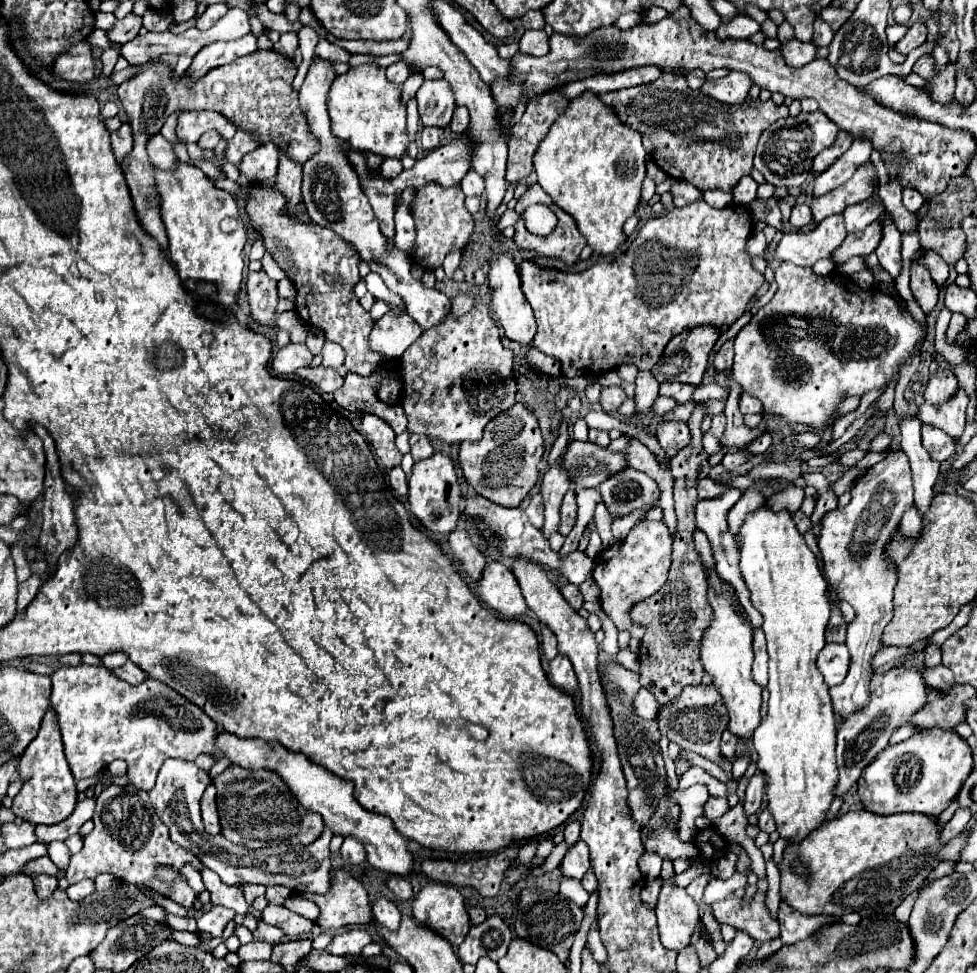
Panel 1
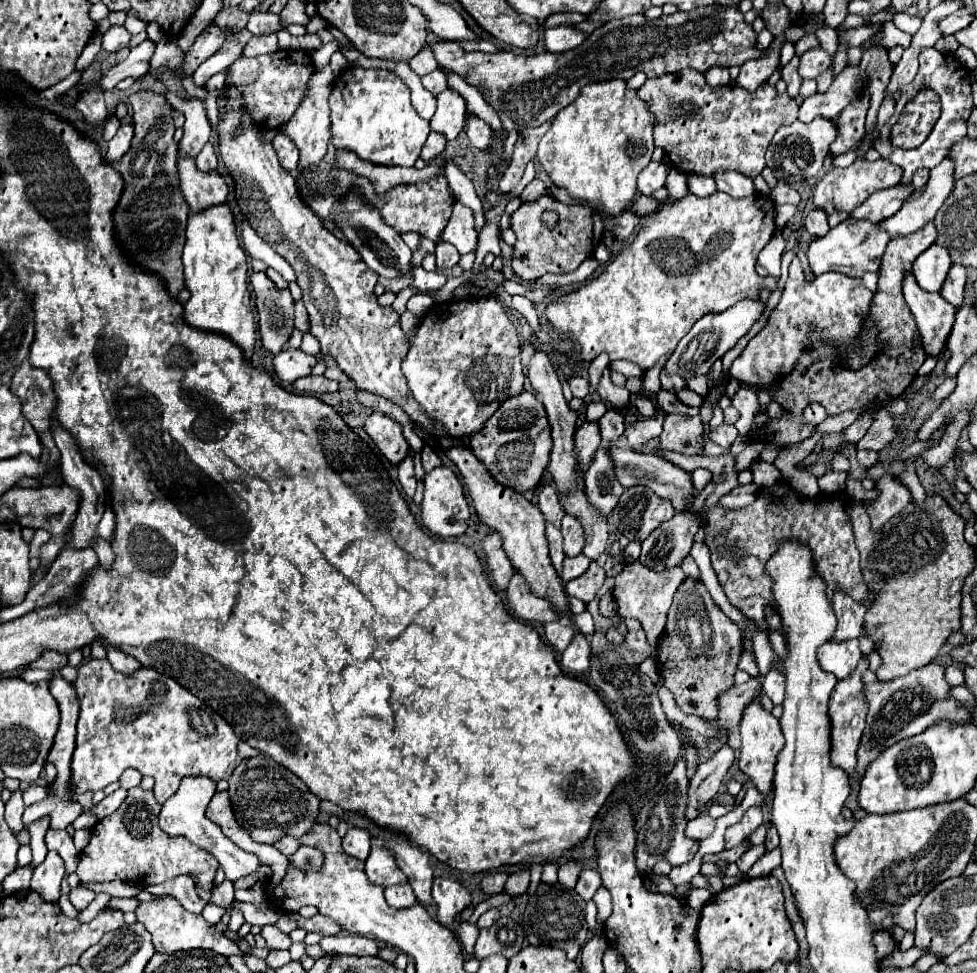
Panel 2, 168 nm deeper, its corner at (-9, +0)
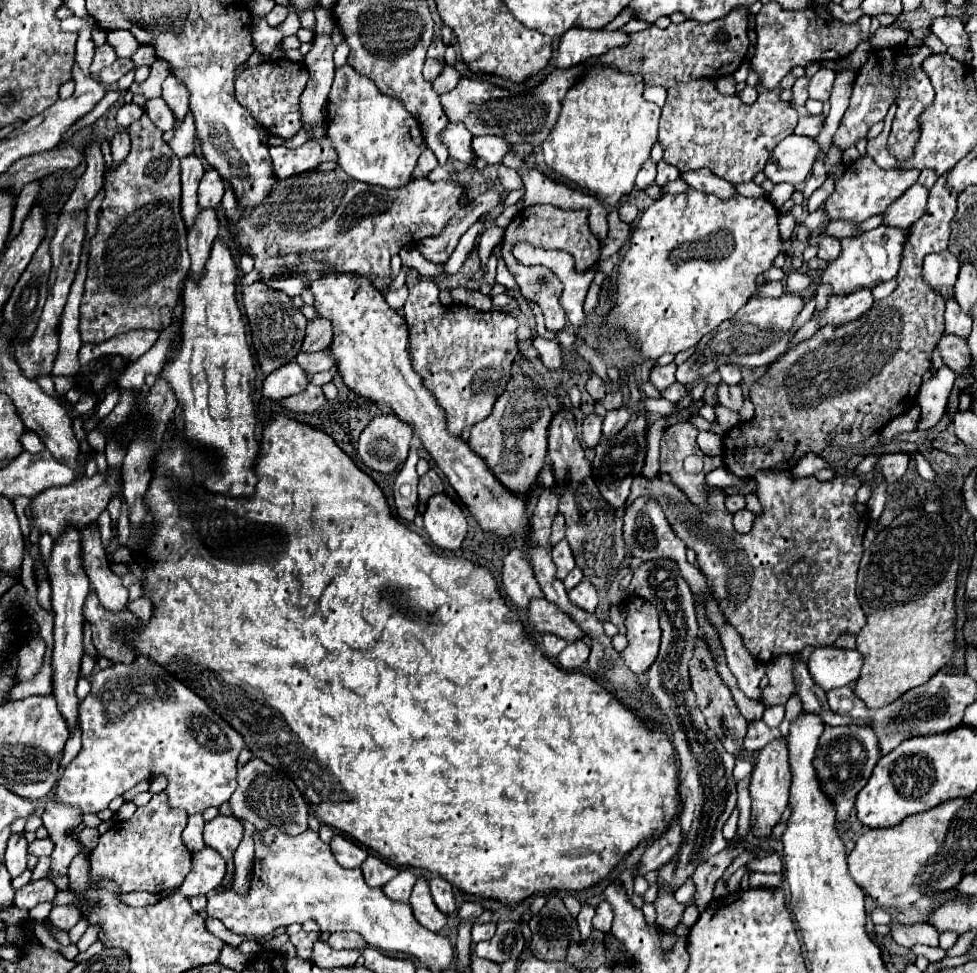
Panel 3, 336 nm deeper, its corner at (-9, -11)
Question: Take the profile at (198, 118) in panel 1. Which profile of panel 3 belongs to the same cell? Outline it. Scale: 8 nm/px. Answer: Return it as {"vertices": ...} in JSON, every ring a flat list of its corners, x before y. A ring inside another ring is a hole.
{"vertices":[[161,97,149,99,149,101,145,103,145,111,147,111,147,115,151,117,151,121,153,121,161,131,173,129,175,117,171,115,171,109,167,107,167,103,165,103]]}

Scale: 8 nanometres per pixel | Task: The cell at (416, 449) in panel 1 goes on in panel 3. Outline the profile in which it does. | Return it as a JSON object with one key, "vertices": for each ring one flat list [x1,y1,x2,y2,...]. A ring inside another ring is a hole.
{"vertices":[[431,469,425,477,419,479,419,501,427,503,429,497,433,497,437,493,443,493,443,483,441,483,439,475,435,473,435,469]]}

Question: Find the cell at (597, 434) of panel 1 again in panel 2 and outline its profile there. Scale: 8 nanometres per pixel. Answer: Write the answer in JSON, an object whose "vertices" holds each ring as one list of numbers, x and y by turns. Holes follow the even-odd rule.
{"vertices":[[607,410,605,416,599,420,599,428,601,428,601,440,605,444,615,442,625,432,623,414,617,412,617,410]]}

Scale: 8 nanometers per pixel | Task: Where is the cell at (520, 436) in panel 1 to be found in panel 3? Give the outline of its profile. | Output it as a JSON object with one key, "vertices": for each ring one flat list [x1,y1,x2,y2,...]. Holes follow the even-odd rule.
{"vertices":[[515,371,491,415,471,427,469,445,487,463,495,477,515,495,525,495,537,479,547,455,547,429,553,419,545,393,521,371]]}

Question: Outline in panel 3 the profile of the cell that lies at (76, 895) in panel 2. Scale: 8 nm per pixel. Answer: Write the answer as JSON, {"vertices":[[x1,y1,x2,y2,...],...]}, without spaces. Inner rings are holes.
{"vertices":[[63,905,63,907,53,907,47,921,53,929,63,929,63,931,69,931,71,927,75,927,75,923,81,919,79,917,79,909,73,907,73,905]]}

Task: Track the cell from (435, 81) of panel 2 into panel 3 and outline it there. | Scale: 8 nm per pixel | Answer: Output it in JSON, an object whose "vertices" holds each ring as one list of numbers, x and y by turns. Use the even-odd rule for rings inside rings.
{"vertices":[[447,65,447,67,437,75,437,79,433,81,433,91,439,93,439,95,443,95,443,93,455,89,455,85,459,83,459,79,461,79,461,75,457,73,457,69]]}

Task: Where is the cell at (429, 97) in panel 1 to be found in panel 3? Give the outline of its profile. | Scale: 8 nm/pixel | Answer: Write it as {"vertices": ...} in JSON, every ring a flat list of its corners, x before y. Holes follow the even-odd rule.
{"vertices":[[449,123,447,129,443,131,443,141,449,149,449,155,467,165,473,163,471,139,473,139,473,135,461,123]]}

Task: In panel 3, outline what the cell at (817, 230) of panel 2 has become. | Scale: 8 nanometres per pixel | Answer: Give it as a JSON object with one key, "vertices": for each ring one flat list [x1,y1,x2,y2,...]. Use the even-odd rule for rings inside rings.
{"vertices":[[819,237,819,259,823,261,831,261,831,259,837,259,839,257,839,251,841,251,841,243,837,239,831,239,831,237]]}

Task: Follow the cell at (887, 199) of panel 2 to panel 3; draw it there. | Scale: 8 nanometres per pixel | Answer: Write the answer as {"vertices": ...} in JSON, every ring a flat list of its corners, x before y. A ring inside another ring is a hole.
{"vertices":[[915,183,907,193,903,193,895,203,889,205,885,213,885,225,911,227,911,223,915,223,915,219,919,219,927,211,927,197,929,189]]}

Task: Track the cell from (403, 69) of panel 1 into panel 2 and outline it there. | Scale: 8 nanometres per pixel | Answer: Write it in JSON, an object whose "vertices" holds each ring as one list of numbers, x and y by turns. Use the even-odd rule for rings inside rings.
{"vertices":[[423,48,417,56,413,56,413,58,411,58,409,66,411,66,411,70,413,70,415,74,425,76,425,74,433,72,439,64,437,64,437,60,433,58,433,52,431,52,431,50,427,50,427,48]]}

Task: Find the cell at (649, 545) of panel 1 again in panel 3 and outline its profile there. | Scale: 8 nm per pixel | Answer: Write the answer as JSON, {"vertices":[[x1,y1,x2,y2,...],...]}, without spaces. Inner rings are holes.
{"vertices":[[629,597,625,605,629,613,625,621,629,645,621,651,621,657,633,673,647,673,659,651,659,613,649,601,639,597]]}

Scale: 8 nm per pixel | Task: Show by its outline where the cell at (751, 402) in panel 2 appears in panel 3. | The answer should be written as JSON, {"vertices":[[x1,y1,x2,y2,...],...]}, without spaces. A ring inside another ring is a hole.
{"vertices":[[721,381,719,387,717,387,717,399,719,399,721,405,739,411,741,405,743,405,743,393,741,393,741,387,739,387,739,385,727,385,727,383]]}

